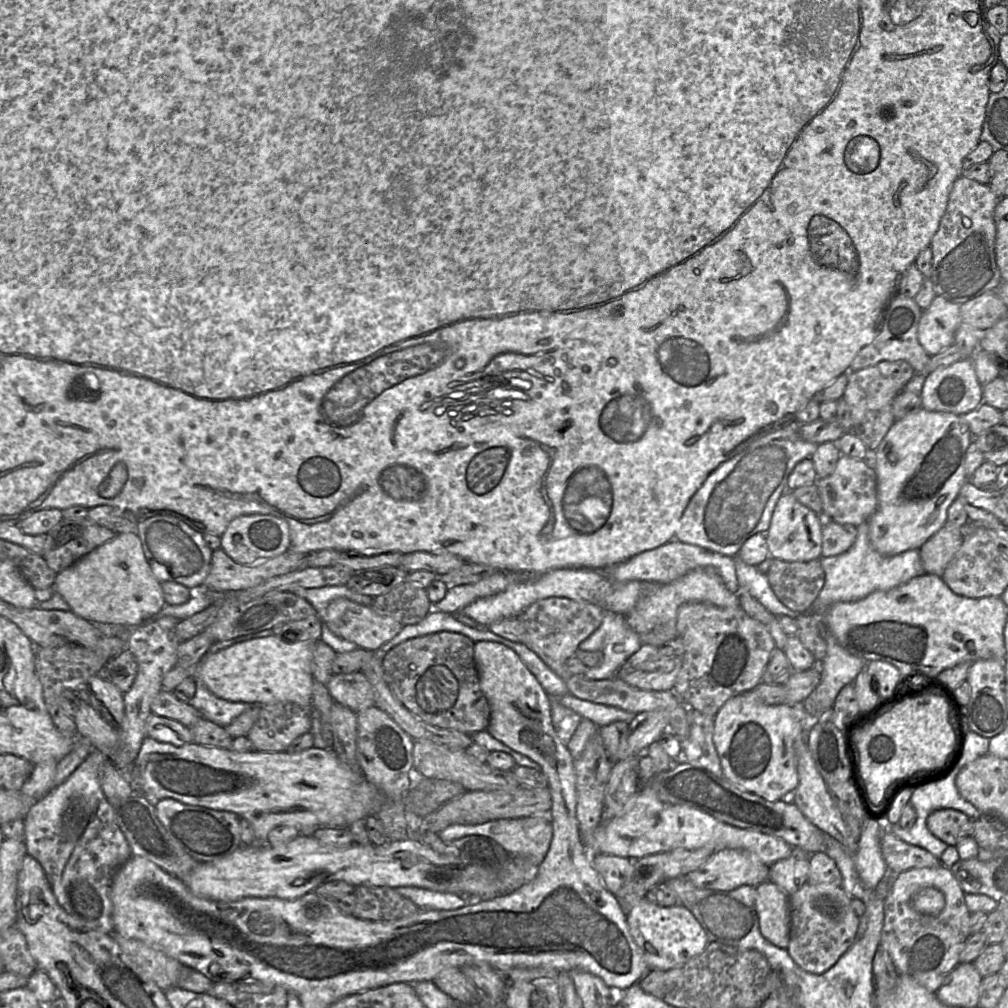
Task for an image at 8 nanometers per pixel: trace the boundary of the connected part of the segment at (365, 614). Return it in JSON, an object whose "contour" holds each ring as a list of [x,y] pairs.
{"contour":[[[343,597],[332,600],[324,615],[319,617],[319,619],[336,636],[356,643],[358,648],[378,651],[379,653],[380,647],[393,639],[403,628],[403,625],[394,618],[379,614],[372,607],[358,604]]]}

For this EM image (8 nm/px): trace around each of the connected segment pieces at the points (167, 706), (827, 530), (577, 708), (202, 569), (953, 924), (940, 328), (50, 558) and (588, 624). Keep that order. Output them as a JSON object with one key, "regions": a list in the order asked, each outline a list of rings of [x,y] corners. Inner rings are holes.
{"regions":[[[[160,690],[150,708],[153,714],[177,721],[188,729],[199,720],[205,719],[195,708],[179,701],[173,692]]],[[[824,512],[818,514],[818,517],[822,533],[822,557],[839,555],[854,544],[857,537],[857,526],[837,523]]],[[[566,694],[559,699],[563,706],[575,711],[582,718],[590,720],[598,727],[616,721],[623,721],[629,724],[636,716],[635,713],[625,711],[618,707],[595,704],[587,700],[579,699],[571,694]]],[[[154,515],[138,521],[136,534],[146,561],[159,582],[177,582],[194,591],[203,587],[210,572],[213,550],[206,545],[200,530],[172,515]]],[[[940,865],[936,868],[906,870],[892,877],[884,900],[880,946],[890,955],[899,976],[910,976],[936,994],[948,975],[960,963],[960,953],[972,934],[970,915],[965,903],[965,893],[948,867]],[[925,887],[936,888],[945,896],[945,906],[937,915],[923,915],[912,907],[912,896]]],[[[936,295],[922,311],[918,341],[929,356],[938,354],[955,343],[955,332],[961,323],[960,305]]],[[[87,517],[63,518],[46,534],[43,558],[58,574],[99,545],[113,539],[115,535],[112,530]]],[[[562,597],[541,599],[517,617],[525,628],[522,643],[536,653],[555,674],[567,680],[571,674],[566,670],[566,660],[573,657],[579,644],[599,627],[603,612],[599,606],[586,601]]]]}

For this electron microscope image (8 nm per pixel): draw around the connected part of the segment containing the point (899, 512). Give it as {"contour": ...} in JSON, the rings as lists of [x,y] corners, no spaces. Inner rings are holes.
{"contour":[[[919,408],[890,427],[876,451],[877,508],[867,521],[869,539],[879,553],[893,556],[919,549],[947,521],[947,510],[967,481],[965,456],[973,436],[960,416]]]}

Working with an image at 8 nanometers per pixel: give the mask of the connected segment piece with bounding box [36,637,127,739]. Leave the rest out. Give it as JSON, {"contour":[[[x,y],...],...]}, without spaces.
{"contour":[[[104,637],[101,648],[96,651],[78,645],[56,648],[37,647],[36,672],[42,684],[44,701],[55,727],[63,736],[76,739],[78,734],[74,721],[68,718],[59,706],[58,700],[61,693],[66,690],[76,692],[84,688],[92,676],[96,676],[109,660],[120,655],[126,647],[127,643],[119,637]]]}

